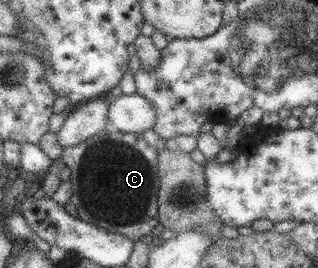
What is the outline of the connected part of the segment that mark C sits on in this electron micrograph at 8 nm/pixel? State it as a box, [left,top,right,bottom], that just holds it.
[61,133,158,239]

